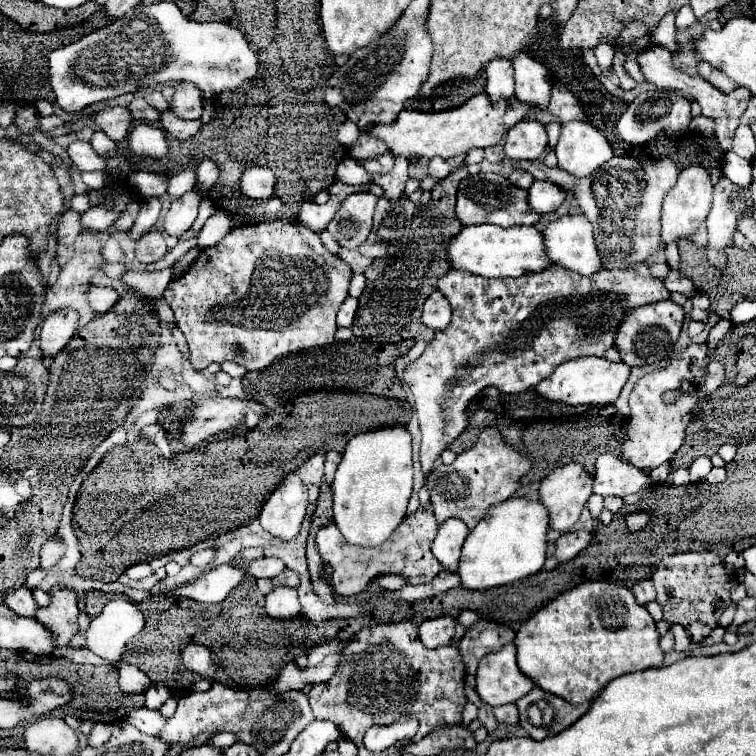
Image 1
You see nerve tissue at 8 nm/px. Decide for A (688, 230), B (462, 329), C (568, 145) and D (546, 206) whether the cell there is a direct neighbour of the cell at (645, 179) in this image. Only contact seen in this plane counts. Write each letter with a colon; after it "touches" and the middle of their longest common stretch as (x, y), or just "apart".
A: touches (661, 208)
B: touches (624, 269)
C: touches (570, 173)
D: touches (554, 184)

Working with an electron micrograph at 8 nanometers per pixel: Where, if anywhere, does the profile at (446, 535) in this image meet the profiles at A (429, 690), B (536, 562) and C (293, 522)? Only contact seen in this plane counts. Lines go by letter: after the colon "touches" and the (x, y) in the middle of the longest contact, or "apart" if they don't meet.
A: apart
B: touches (460, 551)
C: apart

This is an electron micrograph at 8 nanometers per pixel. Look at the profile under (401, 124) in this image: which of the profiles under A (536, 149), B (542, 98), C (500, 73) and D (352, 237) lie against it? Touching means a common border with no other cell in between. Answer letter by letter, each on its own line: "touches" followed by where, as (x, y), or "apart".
A: touches (510, 128)
B: touches (522, 102)
C: touches (497, 102)
D: apart

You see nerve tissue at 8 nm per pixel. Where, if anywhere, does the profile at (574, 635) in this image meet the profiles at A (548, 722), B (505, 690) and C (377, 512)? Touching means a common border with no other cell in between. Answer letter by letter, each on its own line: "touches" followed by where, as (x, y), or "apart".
A: touches (560, 697)
B: touches (519, 668)
C: apart

